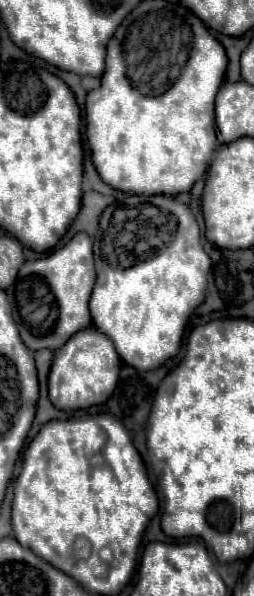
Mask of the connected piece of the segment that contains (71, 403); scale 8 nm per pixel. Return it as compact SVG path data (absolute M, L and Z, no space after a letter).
M88 327L54 353L54 363L48 377L50 401L56 409L88 409L92 405L102 405L114 393L119 373L120 357L110 339L102 335L102 331Z

